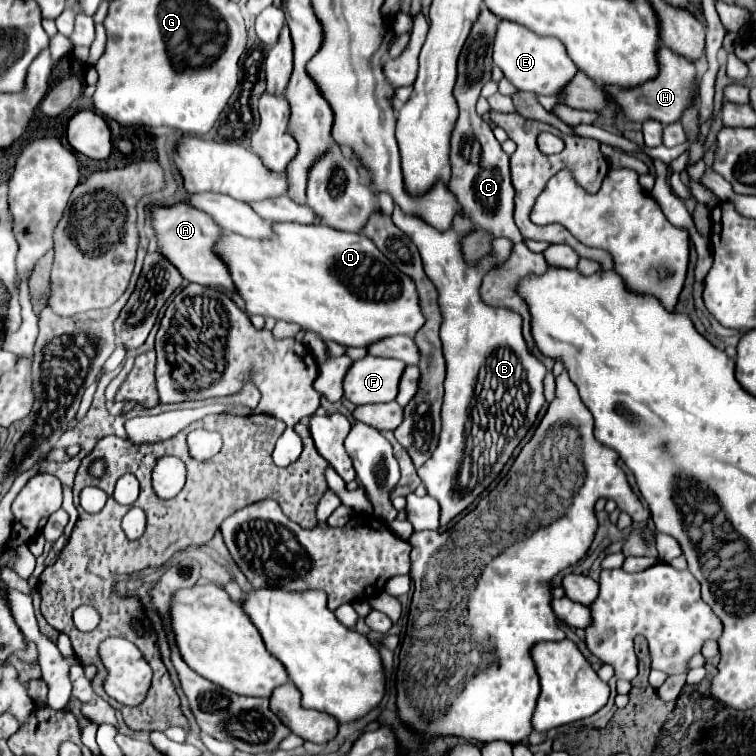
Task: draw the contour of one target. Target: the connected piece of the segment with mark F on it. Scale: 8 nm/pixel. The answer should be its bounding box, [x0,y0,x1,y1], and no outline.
[344,355,406,405]

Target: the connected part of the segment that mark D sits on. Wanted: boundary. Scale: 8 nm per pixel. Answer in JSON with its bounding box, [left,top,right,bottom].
[214,223,426,347]

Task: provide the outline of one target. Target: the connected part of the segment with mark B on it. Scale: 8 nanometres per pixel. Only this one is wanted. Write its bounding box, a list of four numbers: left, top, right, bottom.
[392,207,546,527]

